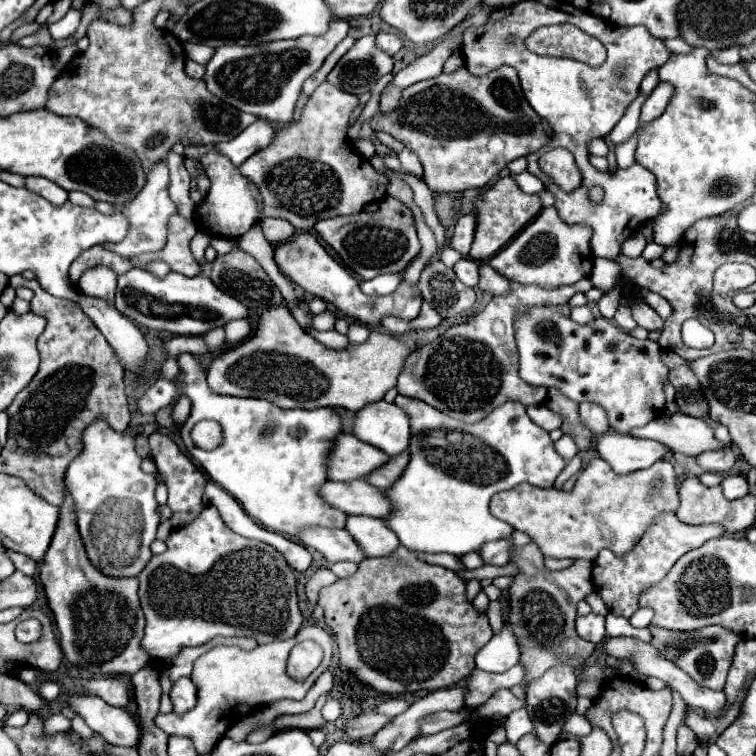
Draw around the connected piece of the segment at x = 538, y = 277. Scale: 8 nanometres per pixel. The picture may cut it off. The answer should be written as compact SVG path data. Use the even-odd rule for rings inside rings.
M546 207L542 213L518 235L514 237L502 251L498 251L488 265L500 271L510 281L518 283L538 283L542 287L558 287L570 285L588 277L592 271L592 251L590 251L590 229L584 225L568 225L558 217L556 207ZM586 243L586 245L574 245Z

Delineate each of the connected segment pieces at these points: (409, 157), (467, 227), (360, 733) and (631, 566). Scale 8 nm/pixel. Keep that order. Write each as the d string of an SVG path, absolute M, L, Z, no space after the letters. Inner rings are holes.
M404 147L402 153L398 153L398 159L400 159L402 169L404 169L406 173L412 173L412 175L416 175L416 177L422 177L422 165L420 165L418 157L416 157L408 147Z
M474 213L462 215L454 225L454 235L450 237L450 247L454 247L460 255L468 255L470 245L474 241L474 231L476 231L476 215Z
M375 711L361 714L346 723L346 734L353 742L359 742L367 737L375 735L390 719L384 715L378 715Z
M662 513L656 519L656 523L644 533L640 543L636 543L636 547L624 557L616 557L608 549L602 549L598 553L598 557L592 563L594 589L604 599L610 613L630 619L632 613L638 609L640 595L648 587L662 581L684 553L722 535L724 535L724 529L720 529L720 525L684 525L676 515Z

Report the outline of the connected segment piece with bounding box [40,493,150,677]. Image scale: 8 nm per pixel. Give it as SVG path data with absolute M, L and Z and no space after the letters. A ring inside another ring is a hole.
M66 493L64 505L60 507L58 529L40 565L40 579L56 617L62 651L72 665L102 677L134 675L148 665L150 657L140 649L146 621L138 601L138 579L108 577L88 561L70 493Z

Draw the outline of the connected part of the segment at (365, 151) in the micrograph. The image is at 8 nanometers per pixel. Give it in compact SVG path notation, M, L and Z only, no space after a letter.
M356 139L356 141L352 141L352 147L354 147L362 157L366 157L366 159L370 159L370 157L376 153L376 149L374 149L374 145L372 145L370 139Z

